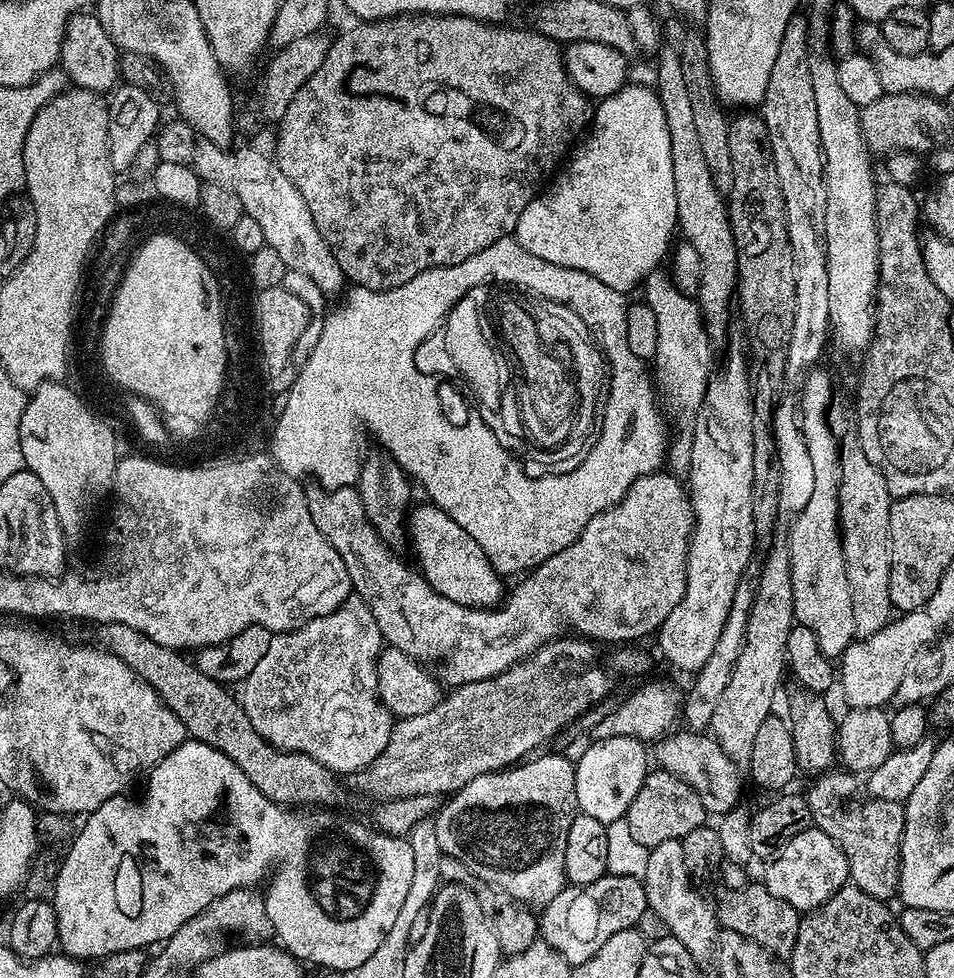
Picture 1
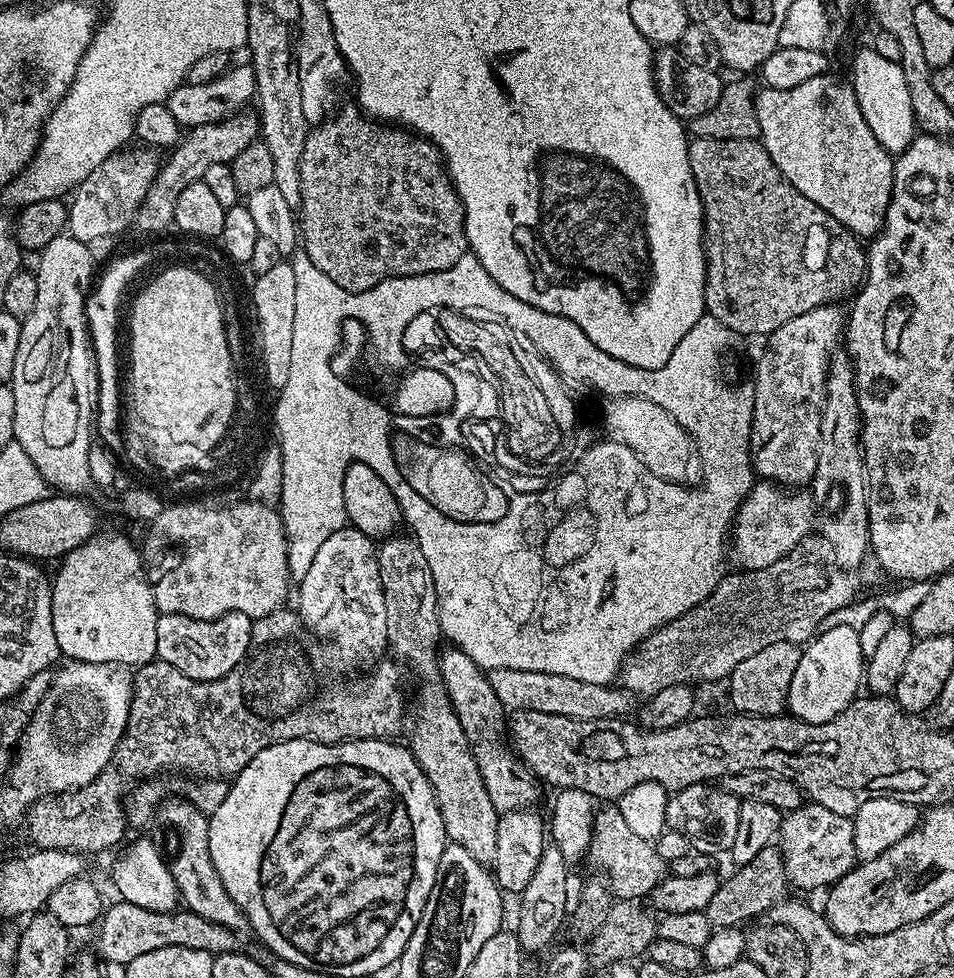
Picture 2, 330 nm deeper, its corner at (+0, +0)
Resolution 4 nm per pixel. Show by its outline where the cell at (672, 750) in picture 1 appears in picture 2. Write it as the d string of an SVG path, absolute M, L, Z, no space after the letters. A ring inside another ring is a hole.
M811 802L794 809L781 819L779 844L778 852L784 862L784 875L793 889L827 889L838 883L858 863L851 819Z

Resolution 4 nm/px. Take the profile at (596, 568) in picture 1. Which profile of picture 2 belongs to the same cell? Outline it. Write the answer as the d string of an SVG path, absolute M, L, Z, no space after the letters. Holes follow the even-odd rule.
M771 482L753 483L746 498L741 502L740 509L736 511L736 517L732 519L730 533L730 556L737 560L743 571L762 570L762 566L774 566L774 562L781 560L783 556L793 555L796 548L812 532L812 519L816 512L812 509L812 496L808 490L789 490L779 484Z

